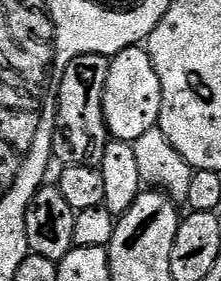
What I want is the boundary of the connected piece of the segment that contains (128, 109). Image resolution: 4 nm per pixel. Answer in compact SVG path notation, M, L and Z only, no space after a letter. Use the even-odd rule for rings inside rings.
M146 47L126 48L111 60L109 78L105 84L103 113L107 131L116 140L134 142L158 125L161 114L161 78L157 78L157 70Z

